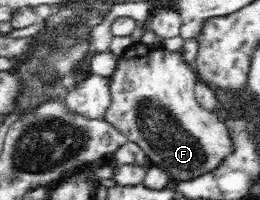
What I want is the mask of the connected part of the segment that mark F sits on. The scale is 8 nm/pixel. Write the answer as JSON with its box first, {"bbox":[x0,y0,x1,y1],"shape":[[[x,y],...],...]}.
{"bbox":[103,43,235,182],"shape":[[[132,43],[120,55],[115,73],[110,77],[111,107],[103,119],[139,145],[151,166],[164,169],[174,181],[185,182],[209,173],[234,152],[235,144],[223,116],[204,109],[195,99],[193,89],[199,81],[195,68],[181,58],[180,47],[171,52],[163,46]]]}

